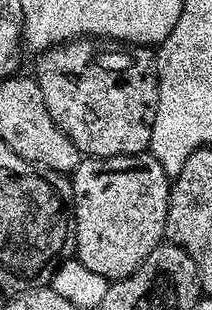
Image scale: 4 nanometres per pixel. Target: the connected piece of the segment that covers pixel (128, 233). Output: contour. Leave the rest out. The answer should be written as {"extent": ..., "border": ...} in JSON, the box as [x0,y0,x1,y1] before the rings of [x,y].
{"extent":[71,153,170,281],"border":[[[150,153],[119,155],[105,159],[81,158],[78,169],[71,172],[72,216],[76,218],[75,258],[91,272],[101,274],[109,281],[124,279],[165,238],[164,226],[168,212],[168,188],[170,176],[158,165]]]}

